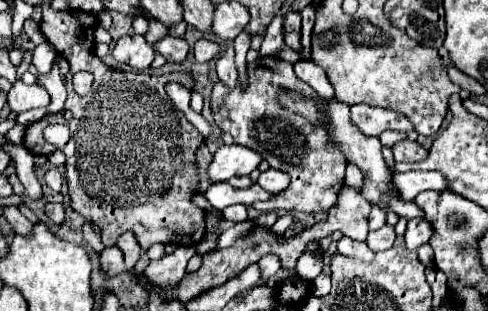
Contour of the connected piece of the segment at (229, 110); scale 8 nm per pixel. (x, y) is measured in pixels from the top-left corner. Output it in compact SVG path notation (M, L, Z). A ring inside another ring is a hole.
M273 56L259 58L253 64L247 64L249 82L247 90L239 86L229 90L221 82L215 84L211 94L211 110L215 124L221 132L229 132L235 138L235 144L257 150L263 160L269 162L271 168L285 170L291 176L291 184L281 194L273 194L267 202L255 202L257 210L297 210L297 212L327 212L335 200L339 190L343 188L345 178L345 156L333 148L327 140L327 132L323 128L311 126L301 116L283 110L277 104L277 94L281 86L307 86L301 82L291 62L277 60Z

